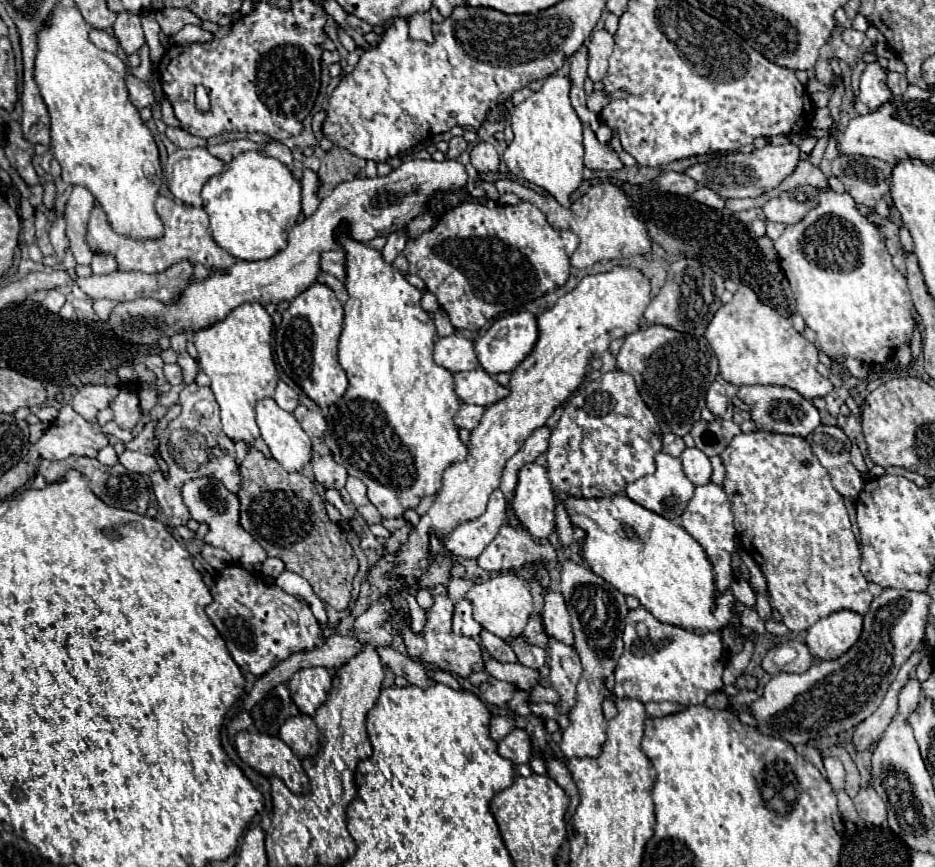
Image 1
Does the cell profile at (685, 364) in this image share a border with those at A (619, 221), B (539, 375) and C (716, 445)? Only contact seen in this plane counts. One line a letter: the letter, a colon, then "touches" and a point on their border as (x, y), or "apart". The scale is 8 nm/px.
A: apart
B: touches (632, 333)
C: touches (693, 424)

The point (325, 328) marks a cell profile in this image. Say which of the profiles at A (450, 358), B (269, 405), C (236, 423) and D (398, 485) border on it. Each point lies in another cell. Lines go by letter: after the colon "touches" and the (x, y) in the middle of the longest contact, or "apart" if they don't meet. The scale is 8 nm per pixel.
A: apart
B: apart
C: touches (272, 339)
D: touches (339, 360)

